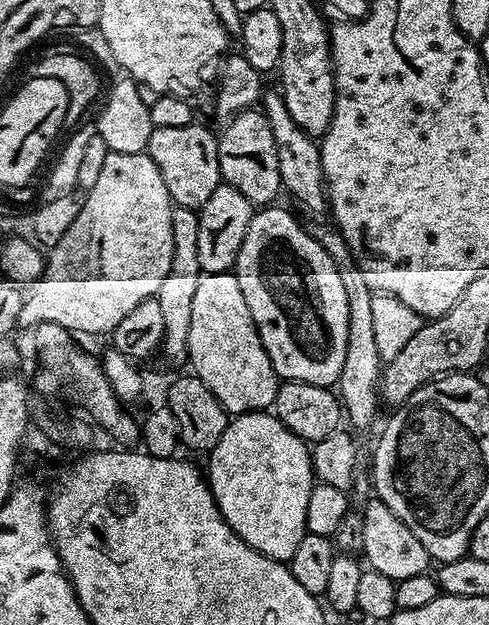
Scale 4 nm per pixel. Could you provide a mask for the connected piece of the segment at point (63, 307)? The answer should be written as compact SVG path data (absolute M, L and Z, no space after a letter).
M147 151L134 154L109 152L94 186L87 188L83 195L74 222L70 222L66 234L62 234L60 241L47 253L44 273L31 285L32 296L31 292L25 295L21 325L54 322L73 334L110 334L114 326L138 306L138 302L153 299L166 274L170 274L174 258L174 205L166 190L166 182L162 182L162 174L158 174L158 166L154 166Z

